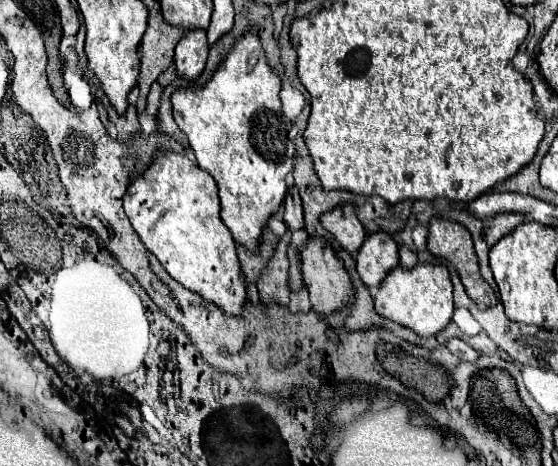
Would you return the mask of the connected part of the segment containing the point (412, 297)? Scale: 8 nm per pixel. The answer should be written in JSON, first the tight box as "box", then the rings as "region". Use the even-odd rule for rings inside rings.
{"box":[374,265,454,339],"region":[[[400,265],[394,267],[376,293],[374,309],[382,319],[408,327],[418,337],[428,339],[438,335],[452,321],[454,313],[452,283],[448,269],[442,265],[416,265],[412,269],[404,269]]]}

